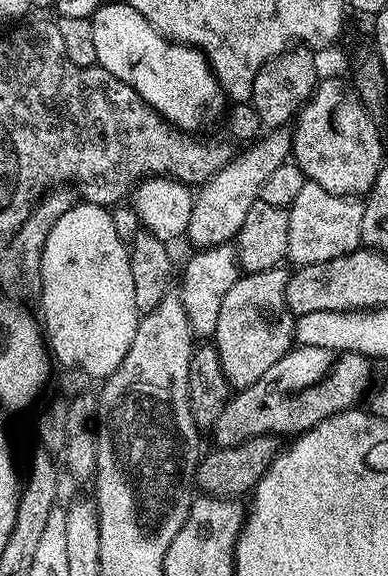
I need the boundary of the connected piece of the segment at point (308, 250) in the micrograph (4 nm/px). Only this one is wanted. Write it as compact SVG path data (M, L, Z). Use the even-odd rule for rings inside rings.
M306 180L288 210L287 258L294 260L295 266L340 259L340 255L348 255L362 245L363 223L364 204L359 198L337 197L316 182Z

